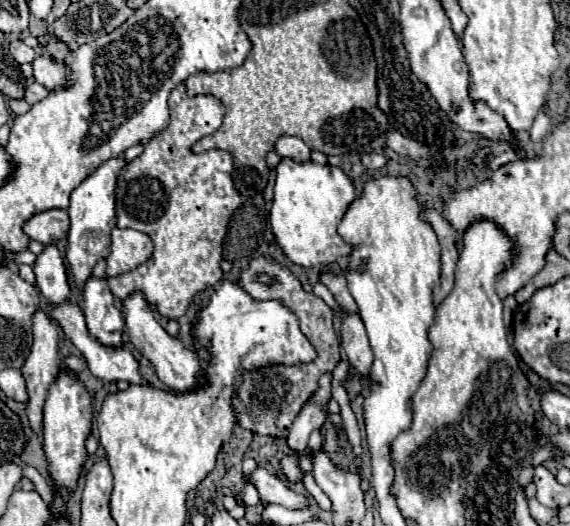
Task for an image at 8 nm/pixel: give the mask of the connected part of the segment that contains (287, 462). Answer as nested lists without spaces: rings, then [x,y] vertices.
[[[292,452],[290,456],[284,456],[280,460],[282,464],[282,472],[286,474],[286,478],[290,482],[300,482],[302,480],[302,470],[300,470],[300,454],[298,452]]]

